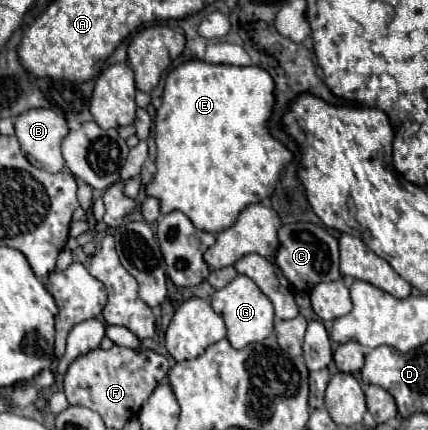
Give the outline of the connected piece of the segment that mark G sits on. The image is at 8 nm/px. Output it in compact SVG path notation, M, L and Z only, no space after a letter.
M238 274L226 288L216 290L210 300L214 312L218 312L226 324L228 340L234 348L244 348L252 342L260 342L268 338L274 330L274 306L270 304L268 296L262 296L262 290L248 278Z

